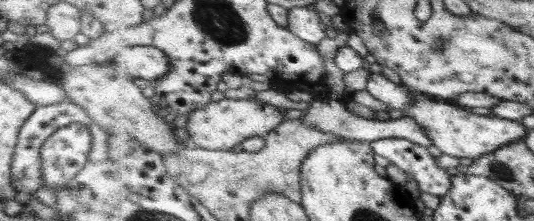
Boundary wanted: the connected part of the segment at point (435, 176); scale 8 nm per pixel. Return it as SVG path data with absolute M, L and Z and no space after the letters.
M403 137L381 139L372 145L379 156L404 170L409 181L417 182L422 192L443 199L454 189L454 177L437 163L427 146Z

